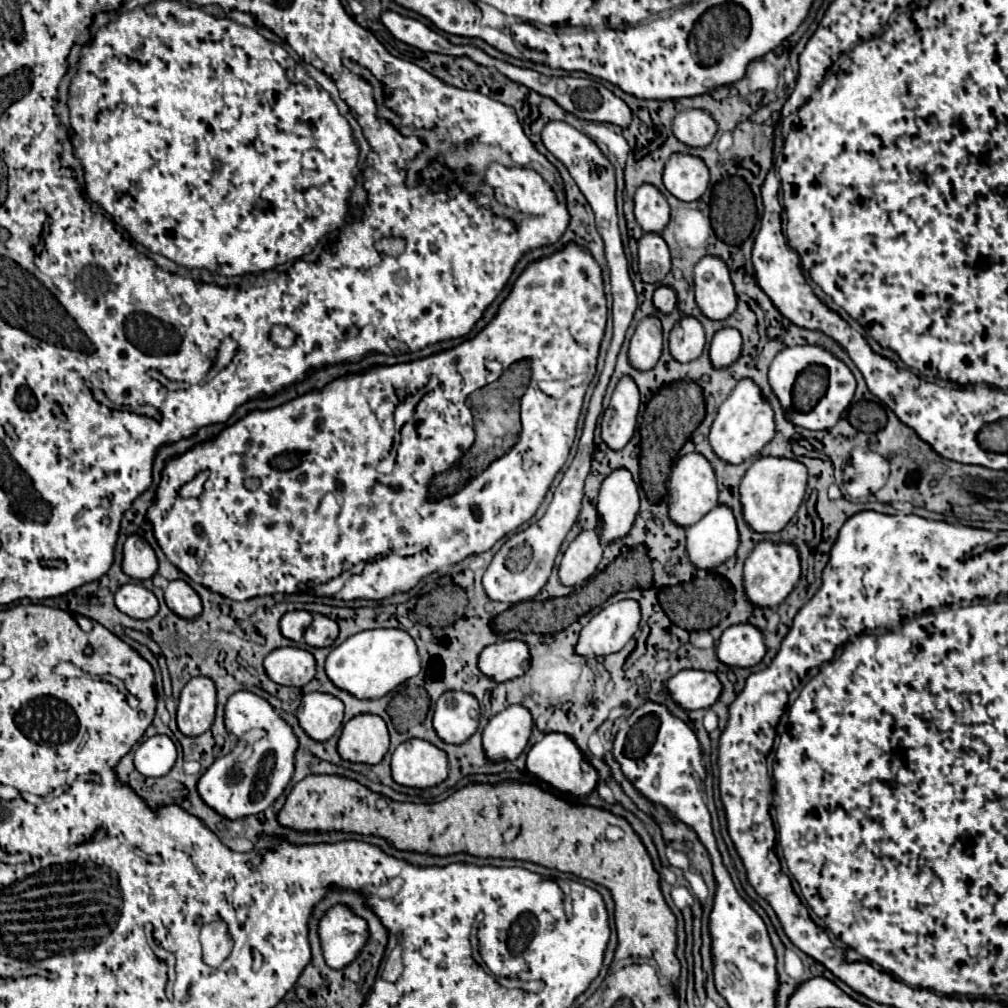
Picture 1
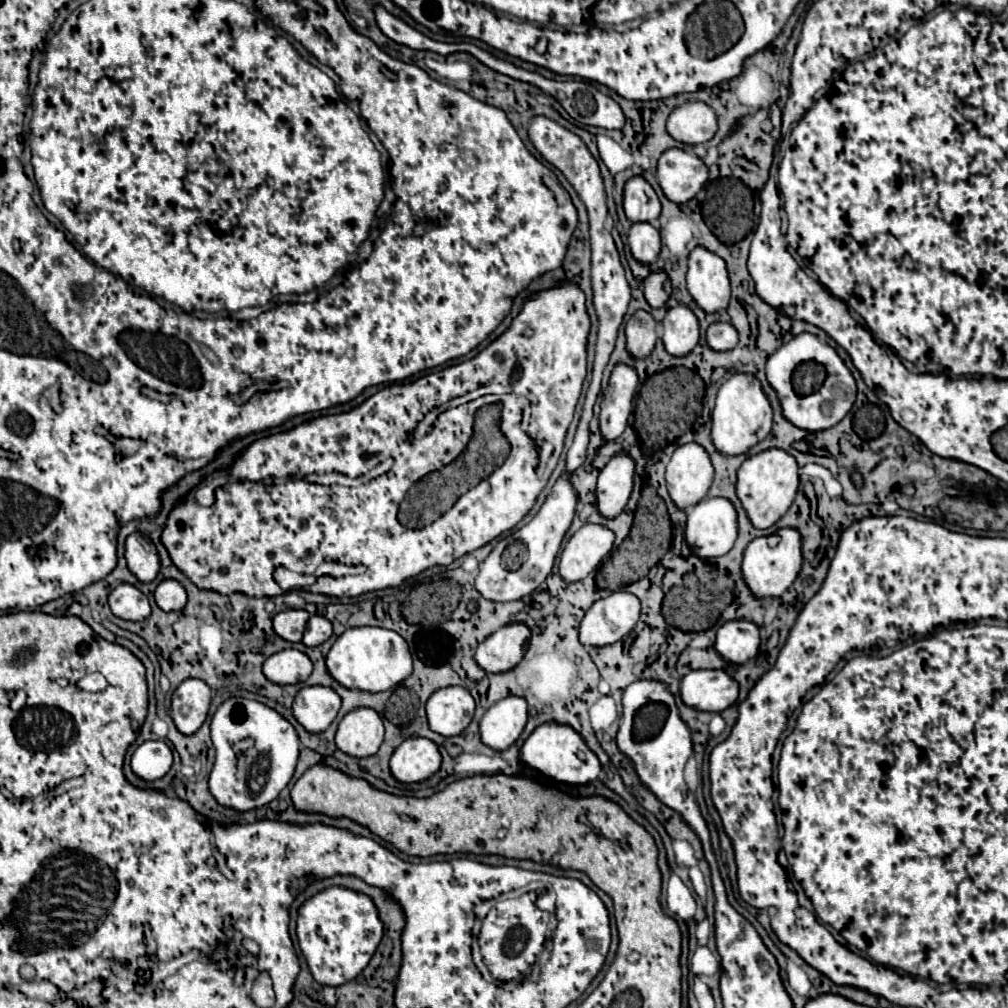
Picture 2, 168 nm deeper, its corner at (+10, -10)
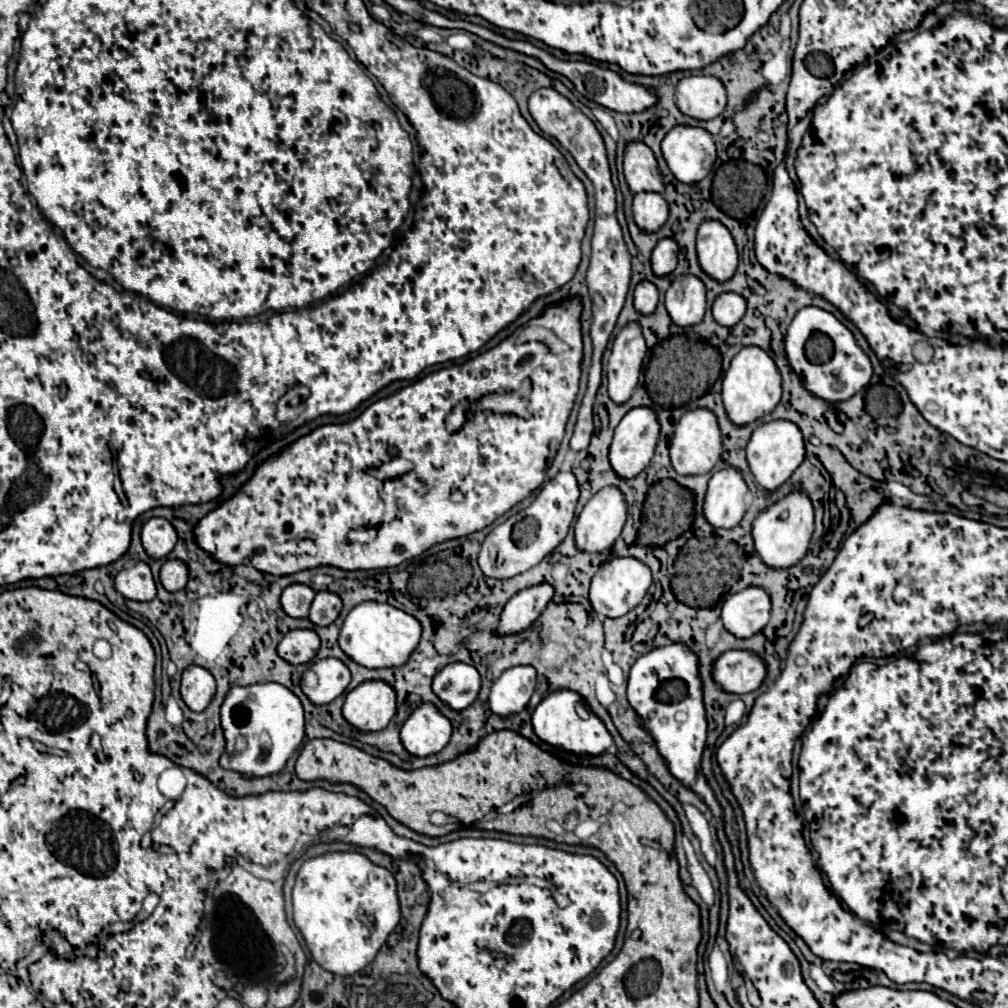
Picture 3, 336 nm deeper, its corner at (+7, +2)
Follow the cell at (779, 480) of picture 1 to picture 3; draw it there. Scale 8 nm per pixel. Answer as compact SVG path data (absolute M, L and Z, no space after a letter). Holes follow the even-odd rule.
M774 419L768 423L762 423L754 433L752 439L748 441L746 447L746 457L750 471L756 479L756 483L764 491L774 491L780 487L788 477L794 473L794 469L804 461L804 439L796 423L786 421L786 419Z

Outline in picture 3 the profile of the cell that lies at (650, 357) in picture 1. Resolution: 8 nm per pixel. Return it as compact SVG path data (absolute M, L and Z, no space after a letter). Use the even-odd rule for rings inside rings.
M640 281L634 289L634 307L642 313L642 315L650 315L658 305L658 289L654 283L650 281Z

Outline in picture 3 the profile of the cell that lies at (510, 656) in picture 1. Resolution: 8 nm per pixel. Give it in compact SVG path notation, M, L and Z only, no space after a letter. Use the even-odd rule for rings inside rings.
M538 583L518 591L504 607L496 633L508 635L528 629L544 611L554 595L554 587L548 583Z

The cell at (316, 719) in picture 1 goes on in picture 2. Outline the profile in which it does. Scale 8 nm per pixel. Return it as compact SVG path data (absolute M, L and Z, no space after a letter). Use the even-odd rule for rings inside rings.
M303 687L293 699L295 719L313 735L327 731L341 707L339 695L329 687Z

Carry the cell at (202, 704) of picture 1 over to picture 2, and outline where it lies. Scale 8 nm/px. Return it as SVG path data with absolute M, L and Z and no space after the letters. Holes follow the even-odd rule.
M201 679L183 681L171 701L171 717L175 721L177 731L183 735L193 735L199 731L203 721L207 719L211 705L211 689Z

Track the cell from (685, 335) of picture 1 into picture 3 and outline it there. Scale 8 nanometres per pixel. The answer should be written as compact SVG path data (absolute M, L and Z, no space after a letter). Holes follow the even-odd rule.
M678 275L666 291L666 309L680 327L700 323L706 311L706 285L696 275Z

